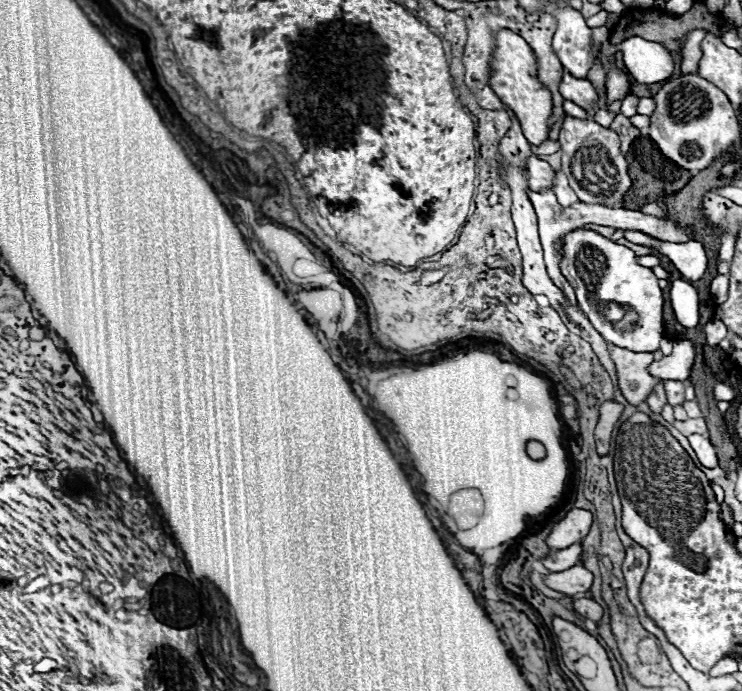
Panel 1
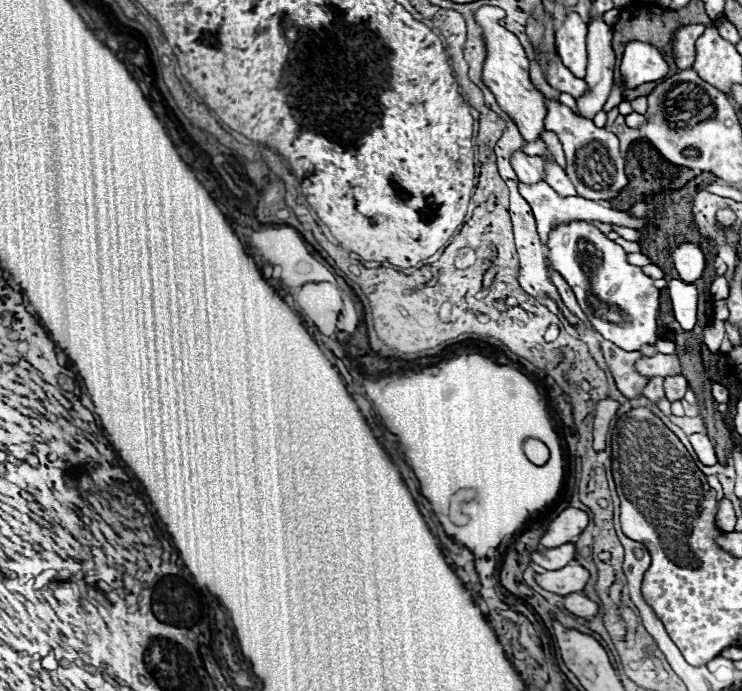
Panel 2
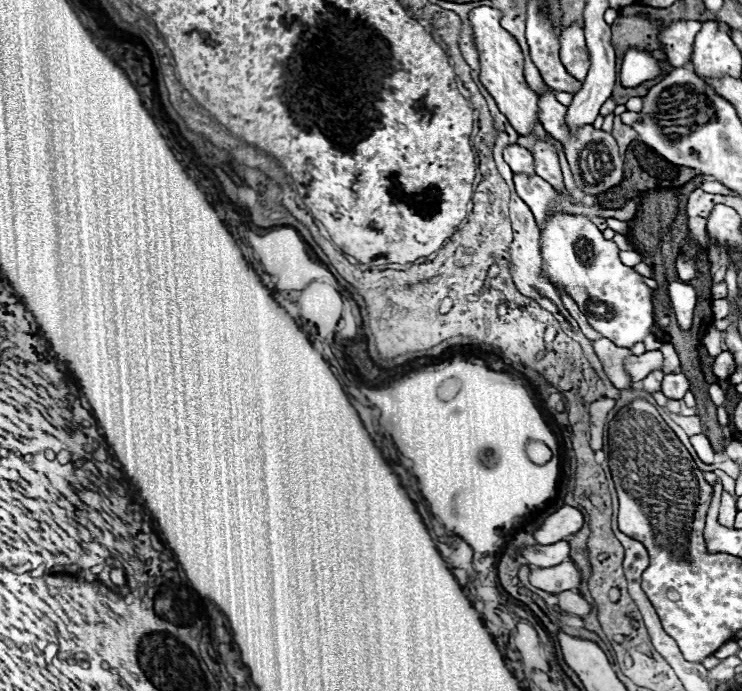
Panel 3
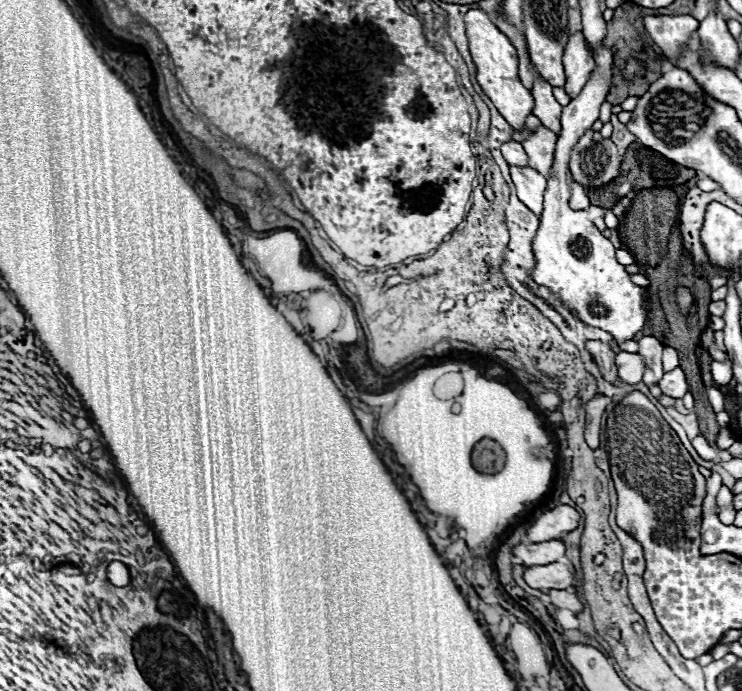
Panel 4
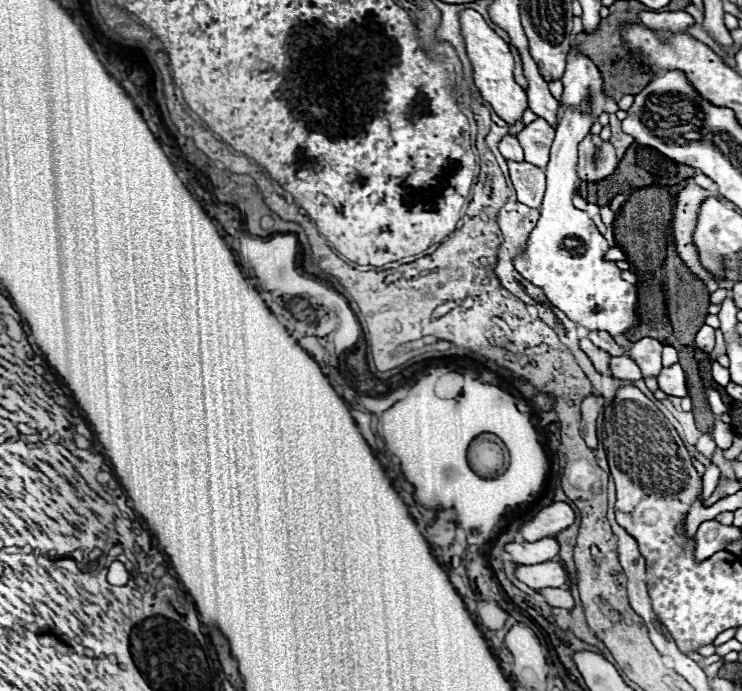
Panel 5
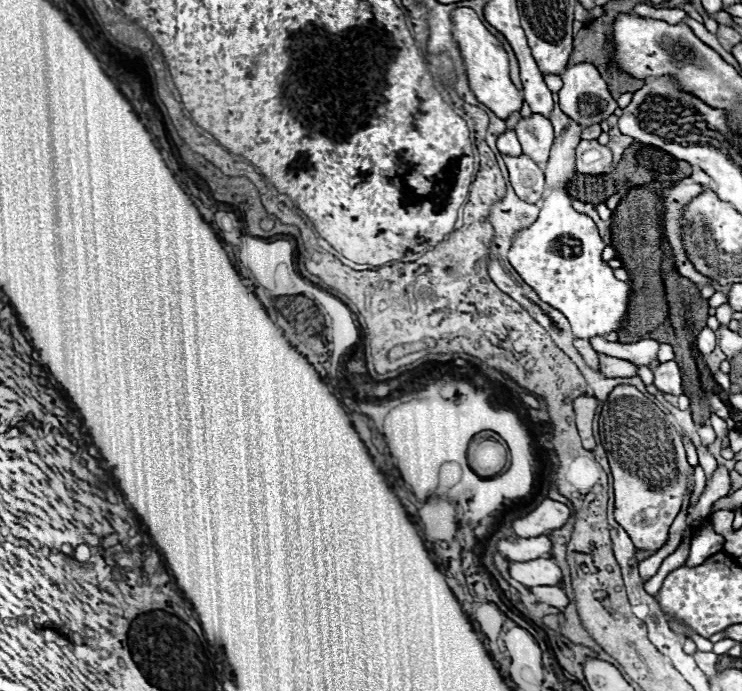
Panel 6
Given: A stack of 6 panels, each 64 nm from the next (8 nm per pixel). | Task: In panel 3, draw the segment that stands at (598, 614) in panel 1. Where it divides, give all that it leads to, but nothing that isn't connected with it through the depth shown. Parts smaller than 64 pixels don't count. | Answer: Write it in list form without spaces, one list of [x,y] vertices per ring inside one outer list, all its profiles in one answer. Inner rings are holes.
[[[566,590],[554,594],[558,598],[558,606],[566,612],[572,612],[576,616],[586,616],[590,612],[590,604],[576,592],[576,590]]]

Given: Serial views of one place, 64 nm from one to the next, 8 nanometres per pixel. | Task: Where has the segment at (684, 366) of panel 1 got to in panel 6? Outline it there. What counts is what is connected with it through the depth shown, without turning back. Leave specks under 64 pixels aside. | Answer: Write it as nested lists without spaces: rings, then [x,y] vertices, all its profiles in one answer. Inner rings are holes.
[[[598,354],[598,358],[600,358],[598,372],[606,378],[632,378],[632,376],[636,376],[636,368],[628,360],[612,358],[606,354]]]

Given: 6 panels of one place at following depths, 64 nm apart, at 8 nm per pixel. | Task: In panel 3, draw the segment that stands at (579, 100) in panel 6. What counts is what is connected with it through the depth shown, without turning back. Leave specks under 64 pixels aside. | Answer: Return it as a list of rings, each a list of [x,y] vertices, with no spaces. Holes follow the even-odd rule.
[[[572,24],[562,32],[560,58],[570,76],[574,76],[578,82],[586,80],[586,74],[590,70],[590,54],[586,48],[586,42],[584,42],[582,26]]]

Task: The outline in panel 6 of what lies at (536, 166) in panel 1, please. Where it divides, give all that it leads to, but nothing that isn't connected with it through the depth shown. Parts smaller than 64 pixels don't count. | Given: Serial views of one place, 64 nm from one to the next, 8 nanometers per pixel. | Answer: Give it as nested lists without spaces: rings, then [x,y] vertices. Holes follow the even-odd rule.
[[[504,130],[504,132],[498,136],[496,144],[498,144],[498,150],[500,150],[502,154],[508,152],[508,154],[514,154],[514,156],[516,156],[516,154],[522,152],[522,150],[520,150],[520,142],[518,142],[514,130]]]

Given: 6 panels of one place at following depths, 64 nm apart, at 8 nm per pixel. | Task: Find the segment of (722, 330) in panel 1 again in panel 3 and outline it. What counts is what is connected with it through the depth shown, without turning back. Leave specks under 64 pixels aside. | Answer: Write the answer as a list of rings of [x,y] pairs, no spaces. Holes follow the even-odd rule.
[[[710,328],[708,330],[708,334],[704,336],[704,346],[706,346],[706,350],[710,352],[710,356],[720,356],[722,354],[722,348],[720,348],[720,344],[722,344],[722,338],[720,338],[720,330],[716,330],[716,328]]]

